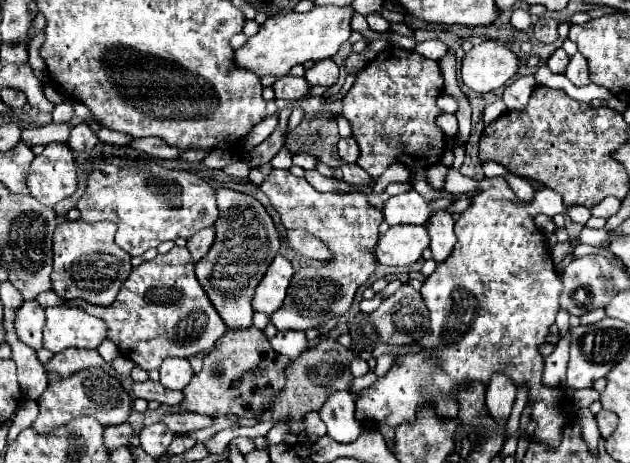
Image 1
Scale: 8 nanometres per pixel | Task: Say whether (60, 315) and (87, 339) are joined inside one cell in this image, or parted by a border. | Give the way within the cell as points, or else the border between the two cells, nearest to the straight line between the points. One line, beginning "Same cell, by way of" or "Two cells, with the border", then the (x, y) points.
Same cell, by way of (77, 324)

